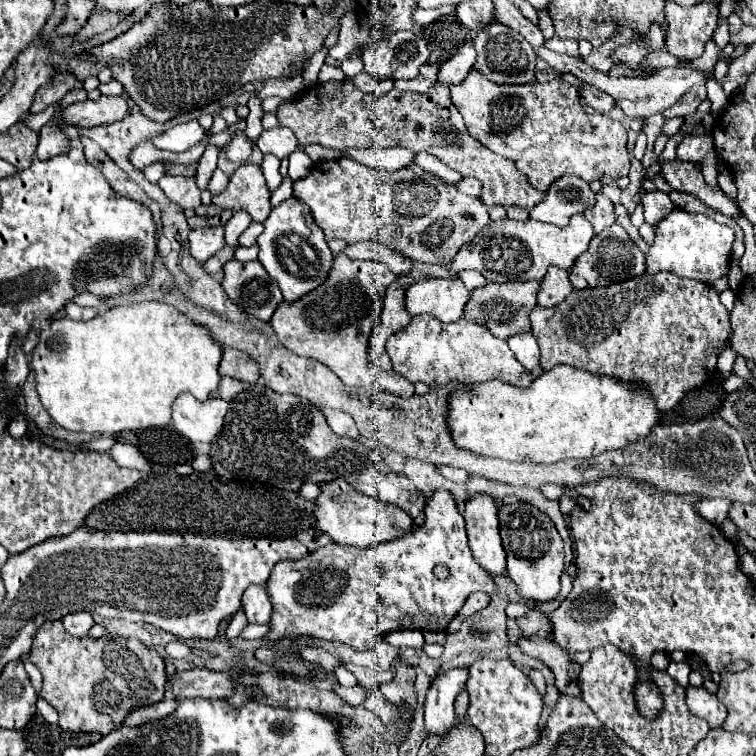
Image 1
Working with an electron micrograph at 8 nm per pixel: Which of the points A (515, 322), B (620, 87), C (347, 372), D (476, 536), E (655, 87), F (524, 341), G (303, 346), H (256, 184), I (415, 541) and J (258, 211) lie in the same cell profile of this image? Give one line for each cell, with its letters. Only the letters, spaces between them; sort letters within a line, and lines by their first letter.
A
B E
C G
D
F
H J
I

